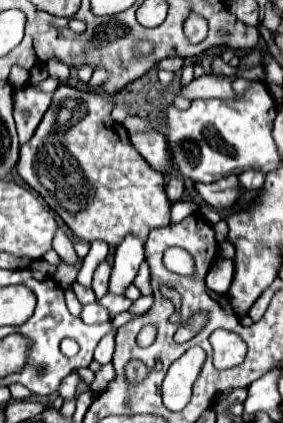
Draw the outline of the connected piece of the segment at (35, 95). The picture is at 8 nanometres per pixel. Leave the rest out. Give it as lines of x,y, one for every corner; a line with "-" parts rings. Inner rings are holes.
32,86
16,88
16,128
20,144
28,142
52,102
52,94
44,94

